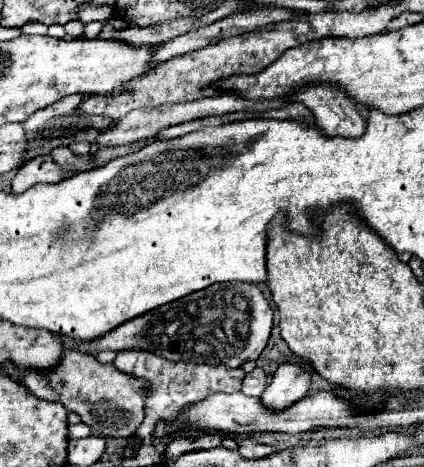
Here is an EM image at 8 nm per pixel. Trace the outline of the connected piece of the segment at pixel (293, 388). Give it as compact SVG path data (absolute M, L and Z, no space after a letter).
M283 363L275 371L271 383L265 387L261 401L269 409L287 409L295 401L307 395L311 387L311 375L297 363Z

